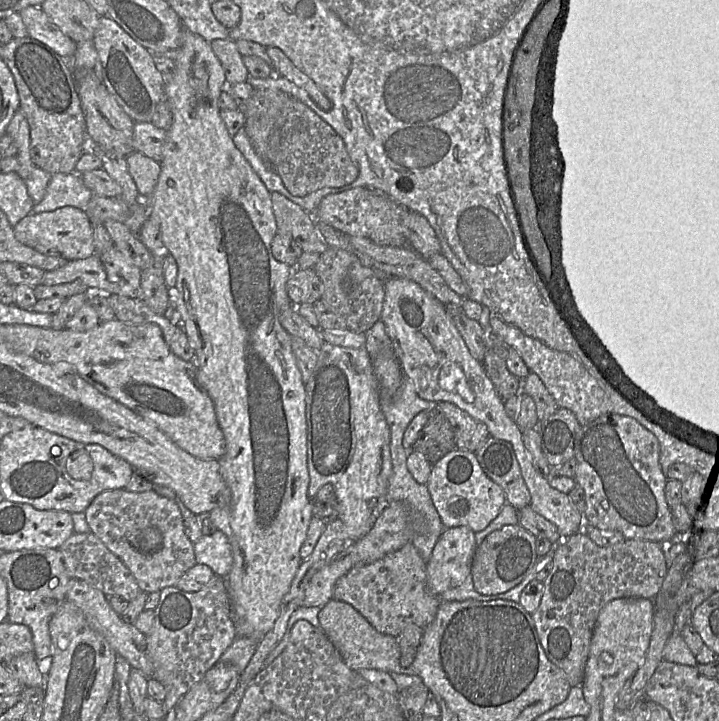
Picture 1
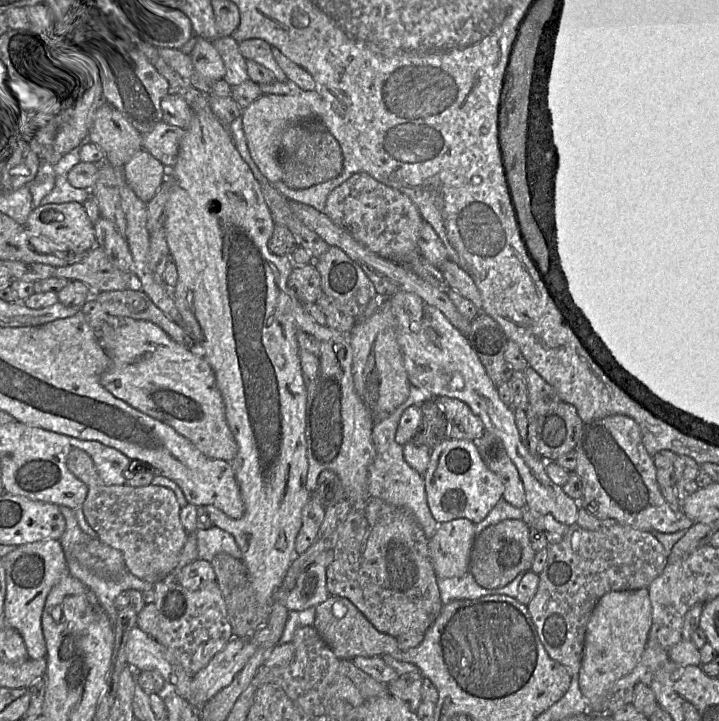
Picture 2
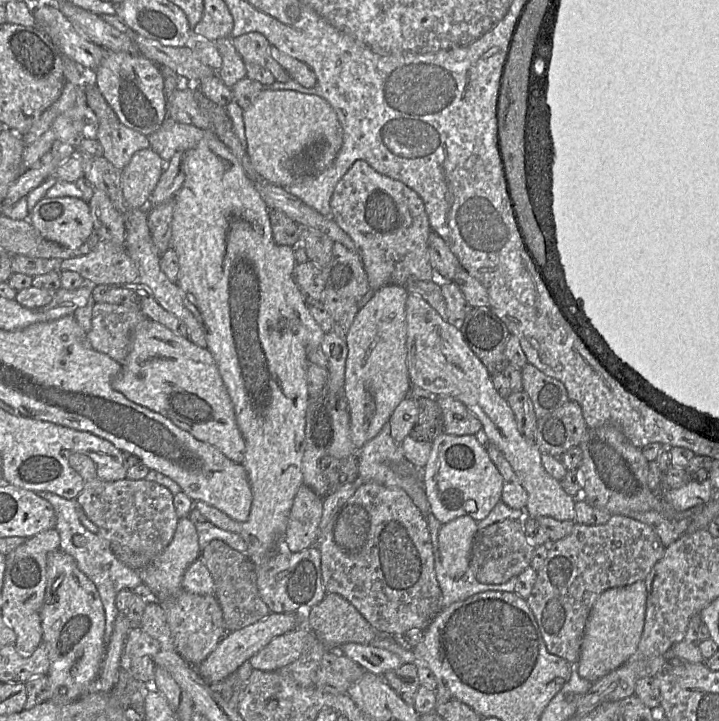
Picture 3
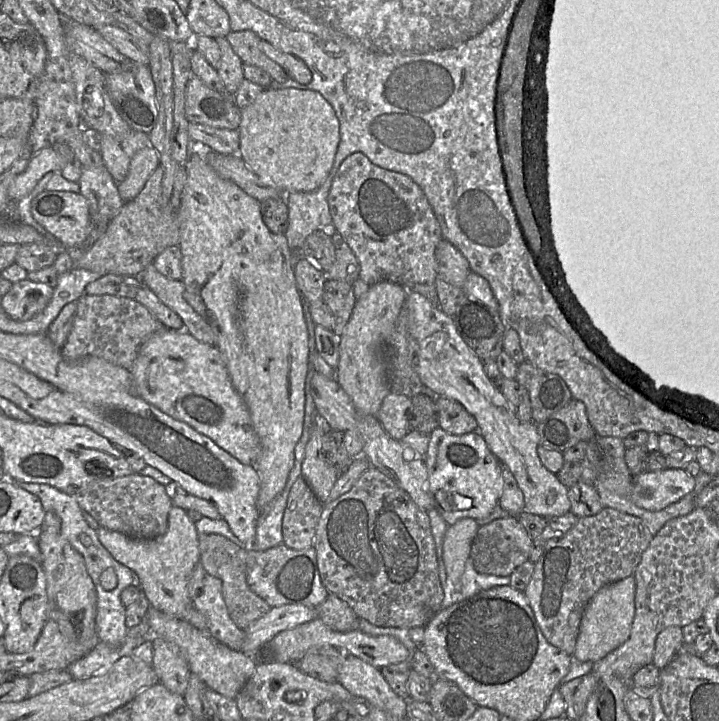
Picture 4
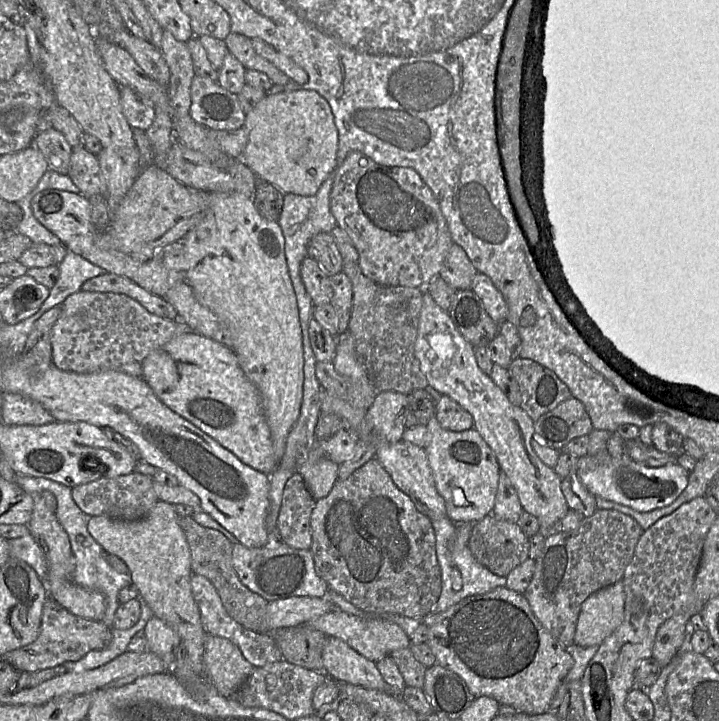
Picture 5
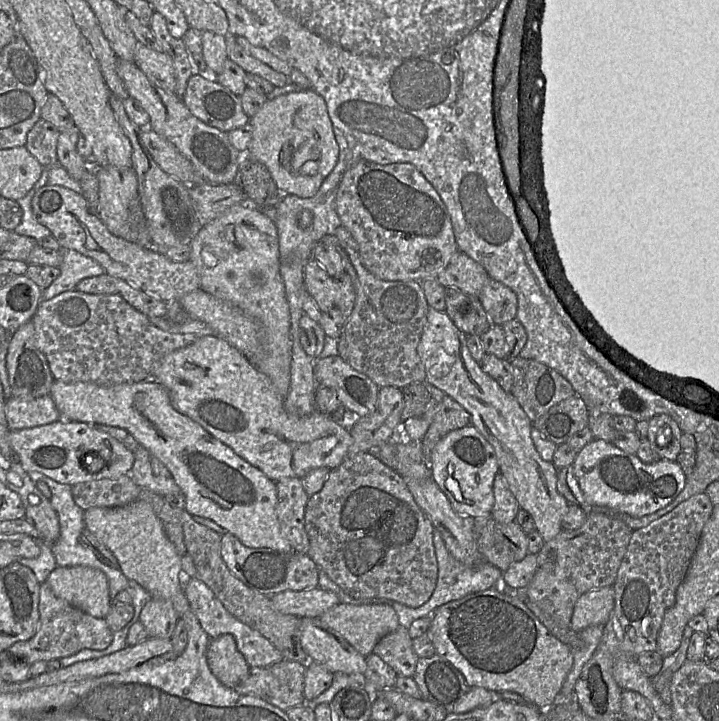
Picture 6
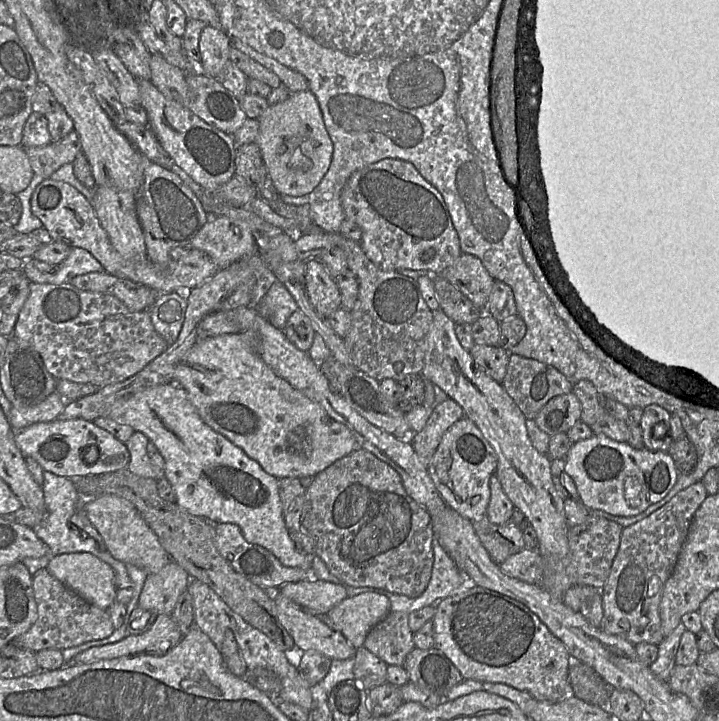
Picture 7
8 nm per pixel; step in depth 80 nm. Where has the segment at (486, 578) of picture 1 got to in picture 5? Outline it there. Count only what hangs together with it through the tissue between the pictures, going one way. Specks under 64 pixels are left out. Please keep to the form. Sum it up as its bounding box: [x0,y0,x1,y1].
[468,514,529,577]

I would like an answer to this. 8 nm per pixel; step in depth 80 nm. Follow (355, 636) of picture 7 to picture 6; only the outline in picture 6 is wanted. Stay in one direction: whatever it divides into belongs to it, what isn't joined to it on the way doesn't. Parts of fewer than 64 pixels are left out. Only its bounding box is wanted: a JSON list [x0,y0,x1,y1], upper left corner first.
[319,601,400,657]

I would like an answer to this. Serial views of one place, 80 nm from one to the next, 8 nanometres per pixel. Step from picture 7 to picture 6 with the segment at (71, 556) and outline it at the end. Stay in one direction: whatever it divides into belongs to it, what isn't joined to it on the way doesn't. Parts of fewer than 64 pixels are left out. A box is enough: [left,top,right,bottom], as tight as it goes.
[47,566,113,618]

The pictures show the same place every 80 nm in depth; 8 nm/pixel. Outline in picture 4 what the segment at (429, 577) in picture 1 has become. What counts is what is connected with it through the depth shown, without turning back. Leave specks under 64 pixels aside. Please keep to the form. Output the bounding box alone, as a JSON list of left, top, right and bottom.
[442,518,479,591]

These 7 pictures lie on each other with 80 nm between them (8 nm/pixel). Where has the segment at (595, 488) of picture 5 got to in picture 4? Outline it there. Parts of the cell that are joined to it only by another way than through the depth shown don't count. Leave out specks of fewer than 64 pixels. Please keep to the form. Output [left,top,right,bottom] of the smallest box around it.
[629,469,695,511]

